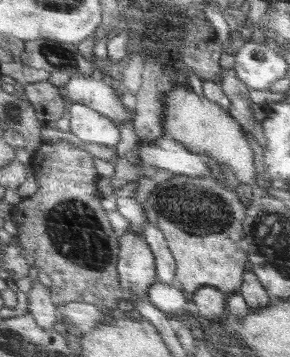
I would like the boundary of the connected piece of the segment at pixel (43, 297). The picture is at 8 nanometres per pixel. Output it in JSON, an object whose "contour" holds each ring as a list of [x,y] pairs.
{"contour":[[[39,281],[33,283],[33,288],[27,294],[30,313],[35,316],[36,324],[43,329],[60,327],[60,319],[57,314],[57,306],[51,300],[48,287]]]}

